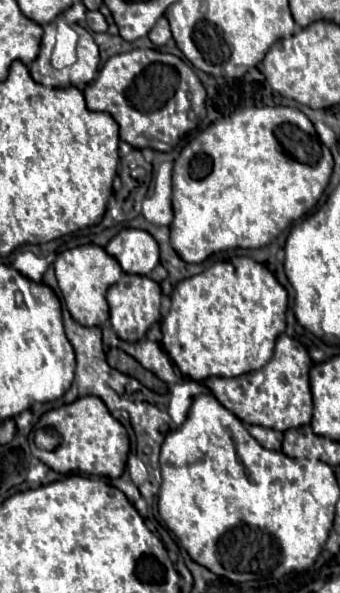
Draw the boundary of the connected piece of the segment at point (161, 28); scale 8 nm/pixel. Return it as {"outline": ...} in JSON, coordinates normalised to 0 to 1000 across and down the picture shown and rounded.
{"outline":[[[476,27],[465,37],[459,37],[459,44],[441,51],[441,67],[459,74],[459,78],[476,78],[476,74],[488,74],[494,71],[494,64],[500,64],[500,44],[494,44],[494,30],[488,27]]]}

